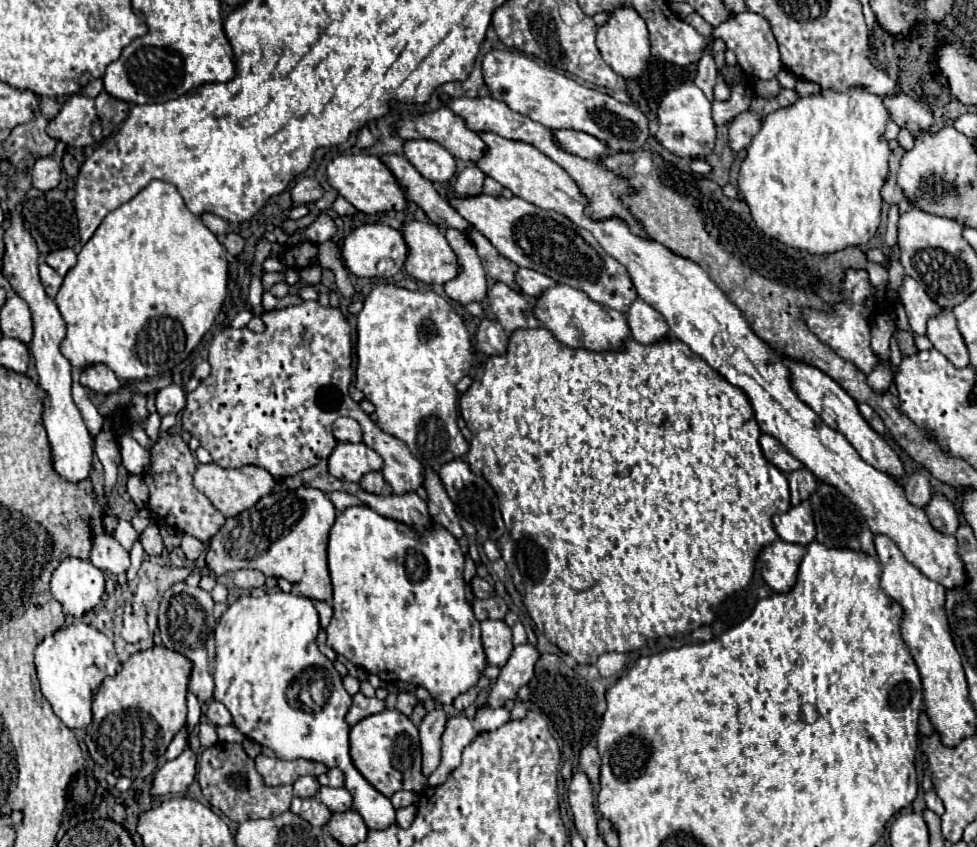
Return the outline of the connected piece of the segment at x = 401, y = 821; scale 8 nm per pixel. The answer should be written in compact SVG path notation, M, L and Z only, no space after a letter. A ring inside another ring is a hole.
M413 804L407 806L407 808L399 808L397 810L397 826L399 828L409 828L413 818L415 818L415 812L417 812L417 808Z

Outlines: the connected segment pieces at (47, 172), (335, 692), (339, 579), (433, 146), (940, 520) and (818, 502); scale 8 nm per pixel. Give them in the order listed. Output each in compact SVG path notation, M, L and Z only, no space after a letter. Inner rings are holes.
M51 156L37 158L37 162L31 170L31 178L33 178L33 186L37 190L47 192L47 190L57 188L59 180L61 180L61 162L57 162Z
M277 590L277 592L265 592L265 594L261 594L261 596L247 596L247 594L245 594L245 596L239 596L239 600L233 602L233 604L223 612L223 616L219 618L217 628L215 628L217 656L215 656L215 694L213 694L213 698L219 700L219 702L223 702L223 704L227 706L227 710L229 710L231 716L233 716L233 724L239 728L239 732L241 732L243 736L247 736L249 740L255 740L255 742L261 744L261 746L271 748L271 750L277 754L277 758L281 758L281 760L307 758L307 760L323 762L327 768L339 768L339 770L343 770L343 774L345 774L345 784L347 784L345 788L347 788L347 790L351 792L351 796L353 796L353 810L361 814L361 818L363 818L363 822L367 822L367 828L369 828L369 830L385 830L385 828L389 828L389 826L395 824L395 808L393 808L391 800L385 798L381 792L377 792L377 790L359 774L359 770L357 770L357 768L353 766L353 762L351 762L351 756L349 756L349 726L345 724L345 714L347 714L347 710L349 710L353 698L345 692L345 688L343 688L343 684L341 684L339 672L333 668L333 662L327 660L327 658L319 652L319 648L317 648L317 632L319 632L319 614L317 614L313 602L311 602L309 598L305 598L305 596L297 596L297 594L291 594L291 592L285 594L285 592L281 592L281 590Z
M353 506L337 516L329 532L327 564L333 584L333 618L327 626L327 644L337 654L369 674L377 674L387 684L401 680L423 686L439 704L451 704L461 692L477 684L487 666L479 620L465 598L465 556L459 542L443 526L433 524L431 530L419 534L401 522L379 516L369 506Z
M407 140L405 158L431 182L447 182L455 174L455 158L433 140Z
M935 494L925 508L931 526L937 532L943 534L955 534L959 528L959 512L951 500L947 500L943 494Z
M819 484L819 490L809 498L813 506L815 526L817 526L817 542L827 548L849 548L849 550L861 550L875 558L875 546L873 546L873 532L869 530L867 522L863 522L863 516L859 510L833 486Z

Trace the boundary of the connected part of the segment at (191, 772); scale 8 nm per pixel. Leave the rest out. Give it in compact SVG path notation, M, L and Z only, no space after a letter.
M191 748L183 750L175 760L165 762L153 776L153 784L149 788L151 796L167 796L171 792L185 792L195 778L197 758Z

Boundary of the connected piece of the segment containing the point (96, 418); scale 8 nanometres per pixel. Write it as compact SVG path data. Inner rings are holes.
M77 380L73 382L71 394L73 394L73 400L75 400L75 404L77 404L77 408L79 408L81 416L83 416L83 420L85 420L87 430L89 430L93 436L97 436L97 434L103 430L103 416L97 412L97 408L95 408L93 402L87 398L83 386L81 386Z

